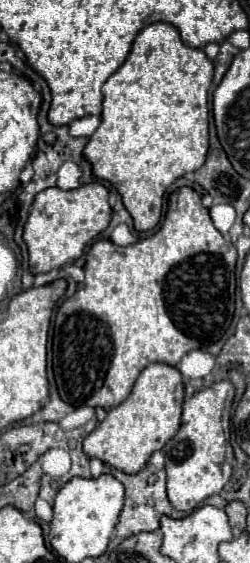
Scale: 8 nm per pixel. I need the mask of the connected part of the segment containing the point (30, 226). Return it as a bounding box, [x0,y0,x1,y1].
[24,183,108,273]

